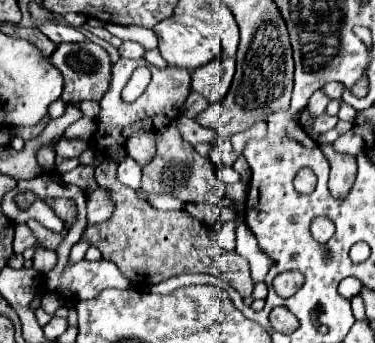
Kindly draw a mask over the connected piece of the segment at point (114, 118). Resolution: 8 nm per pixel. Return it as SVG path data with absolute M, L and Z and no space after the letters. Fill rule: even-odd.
M121 58L117 64L113 64L113 78L111 78L109 92L101 98L101 114L95 120L97 122L95 144L107 144L111 148L119 148L133 134L133 130L151 130L151 132L155 132L155 130L171 124L171 120L175 120L179 116L179 108L181 108L181 104L185 102L185 98L187 98L187 94L191 90L191 72L187 72L183 68L171 66L171 68L159 70L153 64L149 64L147 60L127 60L127 58ZM139 66L149 66L151 82L145 88L145 92L135 102L129 104L129 102L125 102L121 98L121 90L125 88L125 84L129 82L131 74Z

